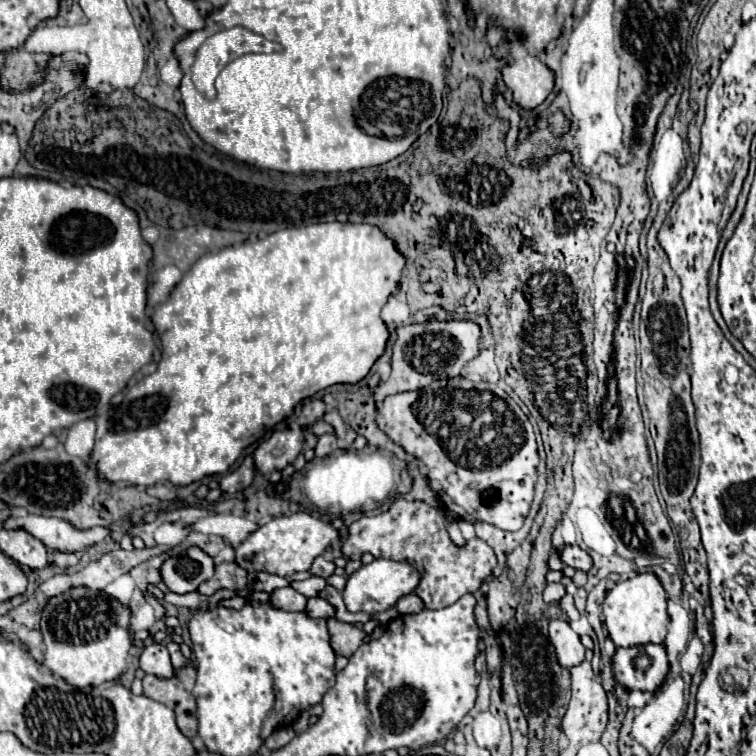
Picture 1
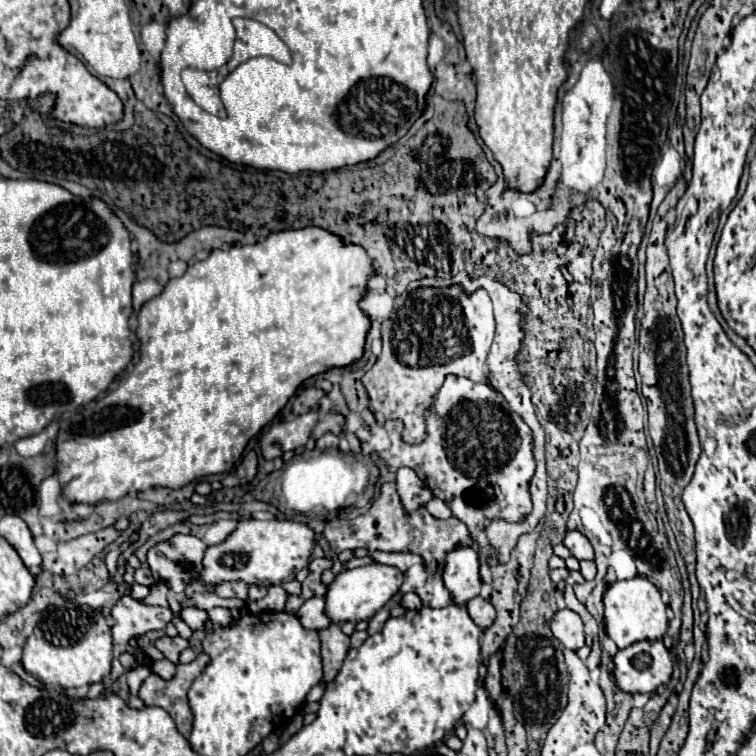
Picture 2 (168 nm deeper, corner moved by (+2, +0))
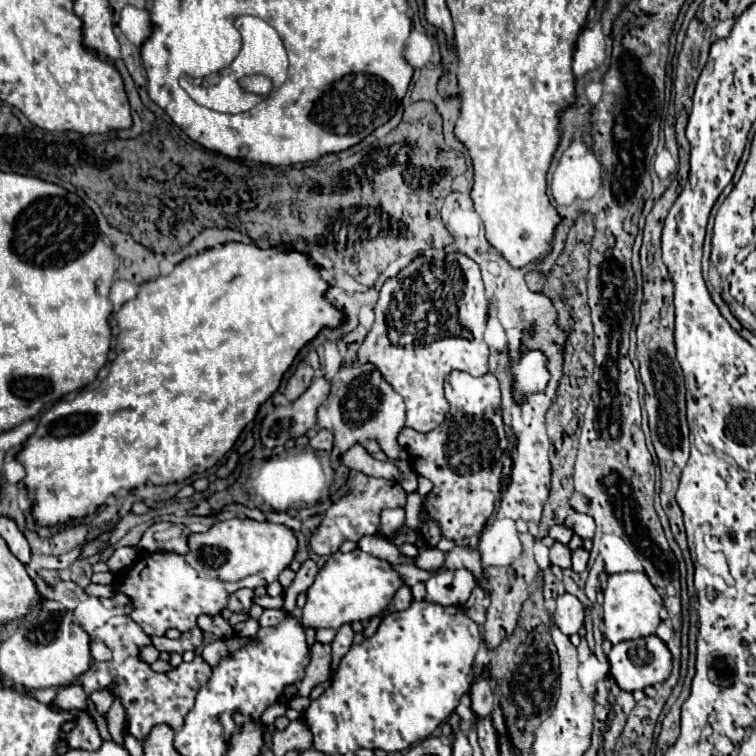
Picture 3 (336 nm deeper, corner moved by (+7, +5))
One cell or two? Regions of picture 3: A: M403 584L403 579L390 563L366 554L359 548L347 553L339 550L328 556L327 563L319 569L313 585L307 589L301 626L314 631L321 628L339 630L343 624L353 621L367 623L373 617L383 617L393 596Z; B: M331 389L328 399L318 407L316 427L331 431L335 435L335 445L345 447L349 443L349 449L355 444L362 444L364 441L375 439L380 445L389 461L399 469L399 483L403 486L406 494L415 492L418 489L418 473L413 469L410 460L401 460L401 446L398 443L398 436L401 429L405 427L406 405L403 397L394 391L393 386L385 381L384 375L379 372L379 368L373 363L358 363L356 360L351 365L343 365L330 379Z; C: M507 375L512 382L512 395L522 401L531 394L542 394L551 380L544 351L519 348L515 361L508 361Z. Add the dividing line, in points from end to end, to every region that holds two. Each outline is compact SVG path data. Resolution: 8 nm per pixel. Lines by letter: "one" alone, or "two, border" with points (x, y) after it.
A: one
B: one
C: one

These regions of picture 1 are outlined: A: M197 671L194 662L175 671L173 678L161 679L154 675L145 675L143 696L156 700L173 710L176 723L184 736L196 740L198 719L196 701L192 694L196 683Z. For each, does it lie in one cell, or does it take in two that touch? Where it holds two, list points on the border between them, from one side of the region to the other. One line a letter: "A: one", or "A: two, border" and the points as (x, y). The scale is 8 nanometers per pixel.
A: one

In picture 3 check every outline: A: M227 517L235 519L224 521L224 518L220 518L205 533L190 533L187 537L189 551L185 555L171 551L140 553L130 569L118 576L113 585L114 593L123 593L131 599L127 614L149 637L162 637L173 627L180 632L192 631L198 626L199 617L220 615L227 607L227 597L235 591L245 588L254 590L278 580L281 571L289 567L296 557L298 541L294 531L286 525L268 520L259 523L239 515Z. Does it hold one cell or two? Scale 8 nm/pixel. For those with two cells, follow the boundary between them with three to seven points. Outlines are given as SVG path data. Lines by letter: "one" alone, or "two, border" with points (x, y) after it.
A: one

